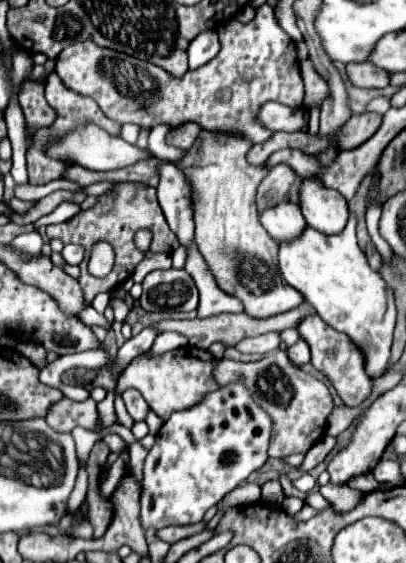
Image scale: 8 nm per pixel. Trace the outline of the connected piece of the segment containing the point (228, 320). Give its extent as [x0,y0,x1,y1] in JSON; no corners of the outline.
[150,303,314,349]

